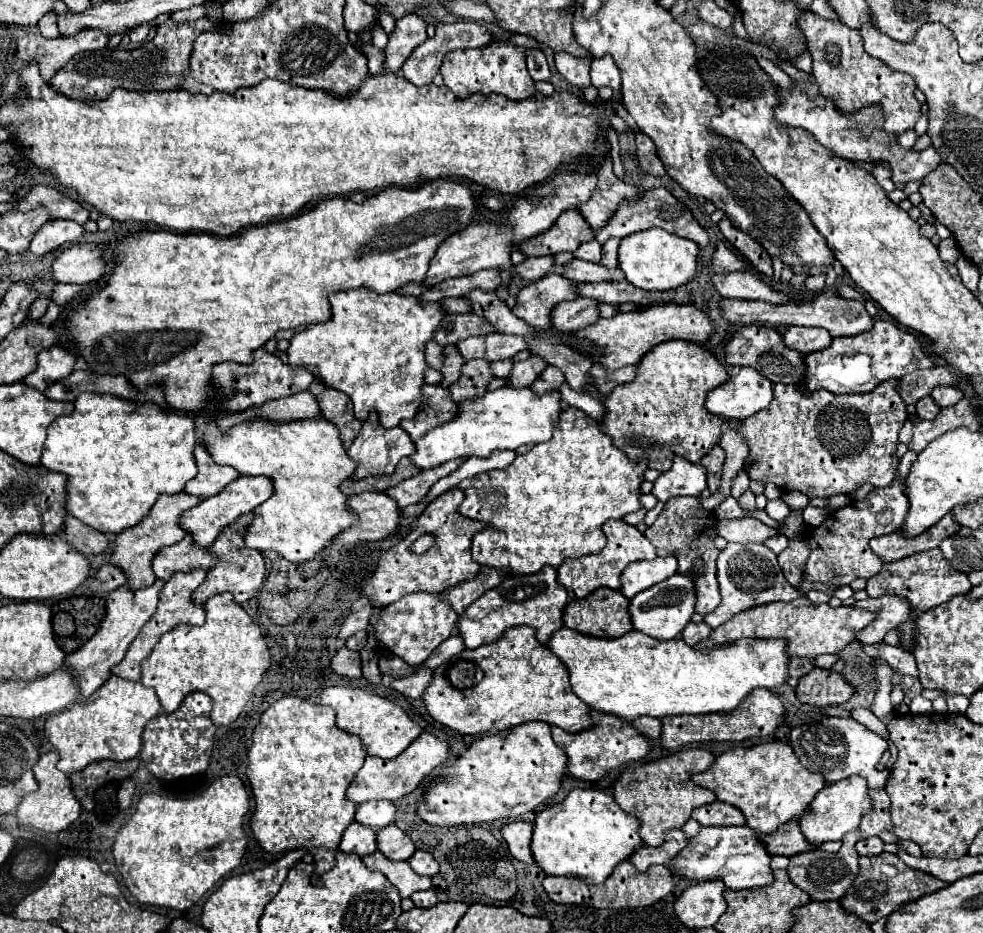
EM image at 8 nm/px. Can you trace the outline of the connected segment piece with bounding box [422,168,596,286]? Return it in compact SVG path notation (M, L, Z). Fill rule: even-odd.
M564 168L558 170L546 182L526 190L526 194L514 204L504 224L470 224L464 230L458 230L452 236L448 236L444 242L440 242L434 258L430 260L426 280L422 282L426 286L434 286L442 280L470 276L486 268L507 270L512 272L512 277L517 277L514 265L510 262L510 252L514 250L514 246L536 234L546 232L562 212L570 208L578 208L582 202L586 202L592 196L594 188L596 188L596 174L588 174L588 172L580 174Z

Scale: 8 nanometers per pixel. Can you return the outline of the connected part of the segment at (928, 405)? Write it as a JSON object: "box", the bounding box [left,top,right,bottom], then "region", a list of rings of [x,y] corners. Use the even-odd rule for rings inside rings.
{"box":[916,396,940,420],"region":[[[930,396],[922,398],[922,400],[916,404],[916,414],[918,414],[918,418],[934,420],[934,418],[938,416],[938,412],[940,412],[940,408],[936,406],[936,402],[934,402]]]}

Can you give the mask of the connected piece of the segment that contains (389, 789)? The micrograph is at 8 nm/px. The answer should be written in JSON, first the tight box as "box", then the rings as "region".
{"box":[346,732,448,806],"region":[[[424,732],[416,738],[414,744],[410,744],[410,748],[406,748],[394,760],[382,760],[376,756],[368,756],[364,766],[358,770],[354,782],[350,784],[346,798],[350,802],[354,802],[356,806],[362,802],[368,802],[368,800],[392,800],[394,802],[394,800],[402,798],[404,794],[412,792],[422,782],[422,778],[428,776],[438,764],[446,762],[446,758],[448,758],[448,744],[440,738]]]}

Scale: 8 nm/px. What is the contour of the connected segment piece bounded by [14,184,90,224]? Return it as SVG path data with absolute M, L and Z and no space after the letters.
M38 184L30 190L26 198L18 202L14 210L32 210L36 206L42 206L50 212L50 218L66 218L66 220L76 220L78 224L84 224L90 218L90 212L76 200L70 200L64 192L50 188L46 184Z

